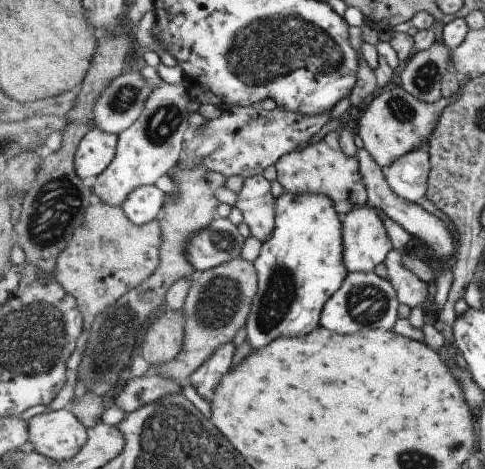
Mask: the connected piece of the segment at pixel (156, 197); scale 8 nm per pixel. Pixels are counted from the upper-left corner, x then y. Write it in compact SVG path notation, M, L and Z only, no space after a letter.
M155 185L142 186L134 193L128 195L123 203L127 216L136 224L144 225L156 217L160 217L166 205L167 193Z

